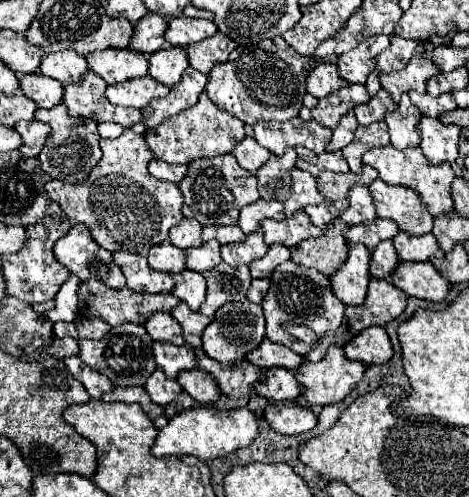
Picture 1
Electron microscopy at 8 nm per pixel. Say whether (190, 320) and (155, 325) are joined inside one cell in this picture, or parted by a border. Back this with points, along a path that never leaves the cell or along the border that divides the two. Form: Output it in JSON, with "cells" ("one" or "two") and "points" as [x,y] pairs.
{"cells":"two","points":[[170,313],[173,319],[181,326],[182,336],[186,344]]}

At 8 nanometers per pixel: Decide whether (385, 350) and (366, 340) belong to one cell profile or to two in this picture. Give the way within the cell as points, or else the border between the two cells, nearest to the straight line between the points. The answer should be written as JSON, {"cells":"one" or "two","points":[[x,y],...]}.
{"cells":"one","points":[[362,344]]}

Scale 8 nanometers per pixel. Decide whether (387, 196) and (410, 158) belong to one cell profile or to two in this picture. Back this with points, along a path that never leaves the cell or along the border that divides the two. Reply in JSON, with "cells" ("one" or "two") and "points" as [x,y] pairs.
{"cells":"two","points":[[378,178],[381,178],[387,185],[410,187],[418,191],[421,194],[423,203],[426,204],[427,209],[434,218]]}

